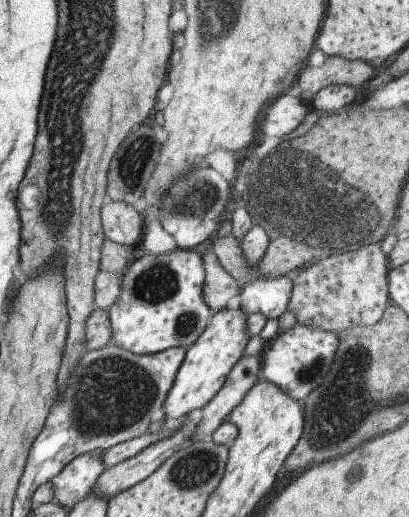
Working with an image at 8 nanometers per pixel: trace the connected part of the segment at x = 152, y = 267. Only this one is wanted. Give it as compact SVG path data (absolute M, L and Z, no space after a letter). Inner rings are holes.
M174 249L173 251L142 256L122 271L120 294L114 304L108 309L108 318L112 330L110 342L118 348L130 350L137 355L154 354L168 348L187 348L202 334L211 318L208 306L202 298L202 282L204 282L204 268L195 251Z

